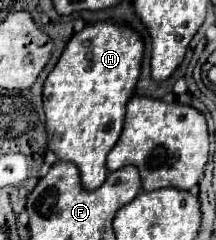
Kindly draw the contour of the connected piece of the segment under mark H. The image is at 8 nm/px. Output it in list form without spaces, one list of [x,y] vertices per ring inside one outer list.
[[[97,22],[91,26],[85,26],[77,36],[69,40],[65,46],[57,66],[51,70],[51,74],[45,80],[43,86],[43,110],[45,110],[45,130],[47,130],[47,146],[55,152],[55,156],[61,162],[71,162],[79,168],[81,174],[81,186],[85,190],[97,190],[105,178],[105,158],[119,140],[123,118],[125,118],[125,106],[133,94],[133,88],[139,78],[141,68],[141,56],[143,56],[143,42],[127,26],[115,26],[109,22]]]

